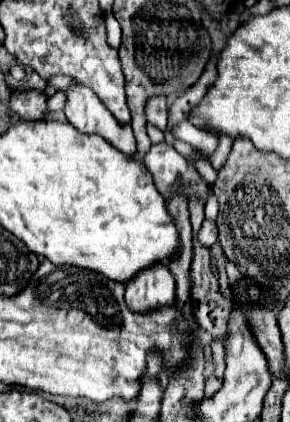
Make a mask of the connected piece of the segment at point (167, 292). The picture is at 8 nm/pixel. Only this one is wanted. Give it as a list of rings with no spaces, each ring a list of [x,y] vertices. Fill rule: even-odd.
[[[153,265],[153,269],[143,269],[141,273],[137,273],[137,277],[133,277],[133,281],[127,281],[125,301],[129,309],[137,313],[145,313],[145,311],[157,309],[159,305],[173,303],[175,301],[175,279],[169,273],[167,265]]]

